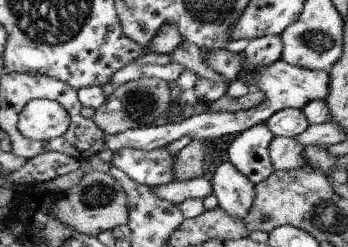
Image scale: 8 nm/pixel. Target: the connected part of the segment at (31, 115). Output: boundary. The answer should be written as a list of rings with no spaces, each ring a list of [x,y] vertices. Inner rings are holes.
[[[30,100],[21,109],[16,129],[33,142],[57,138],[67,130],[69,121],[65,109],[54,100]]]

